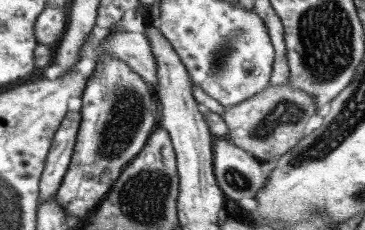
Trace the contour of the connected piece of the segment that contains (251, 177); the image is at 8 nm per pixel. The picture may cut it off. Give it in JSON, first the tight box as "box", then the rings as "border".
{"box":[212,138,269,201],"border":[[[212,138],[213,174],[220,191],[226,199],[235,201],[254,197],[267,180],[269,164],[236,147],[228,138]]]}

